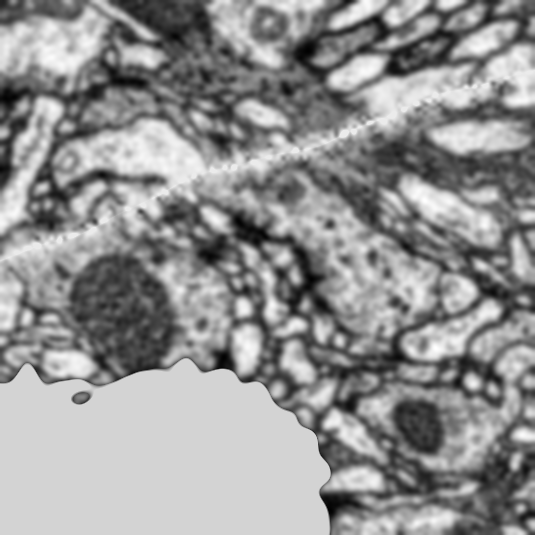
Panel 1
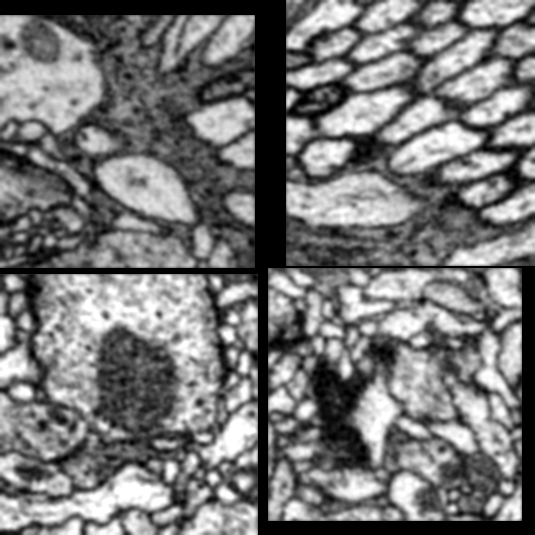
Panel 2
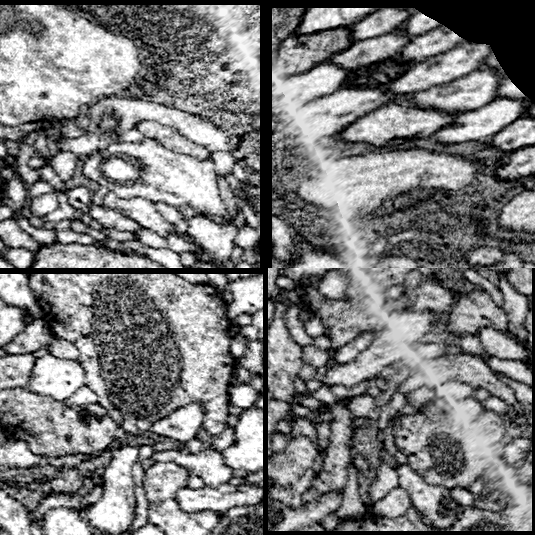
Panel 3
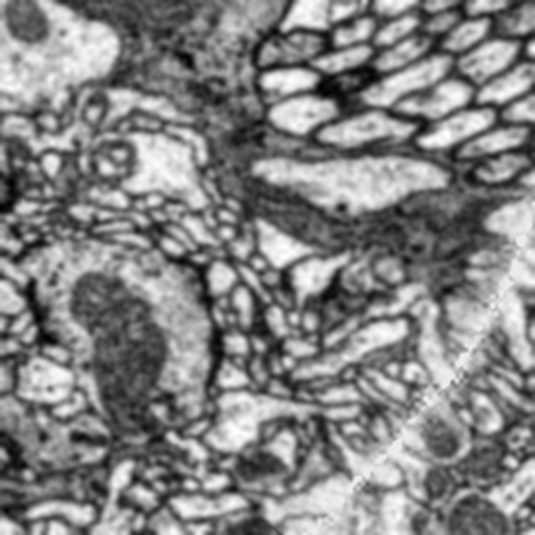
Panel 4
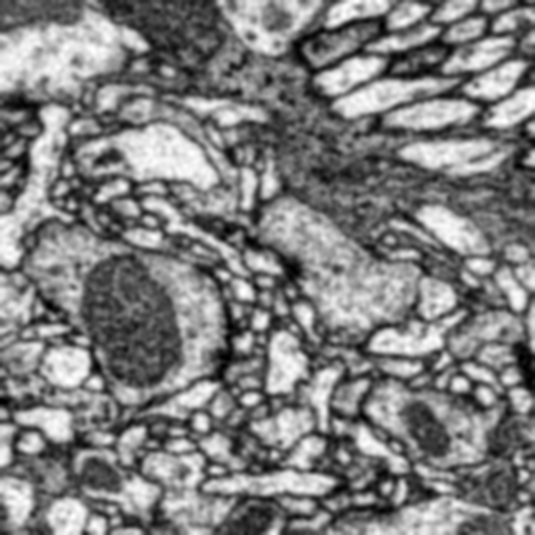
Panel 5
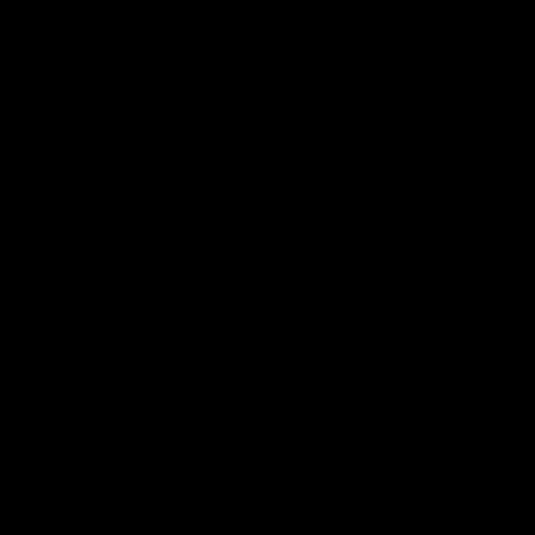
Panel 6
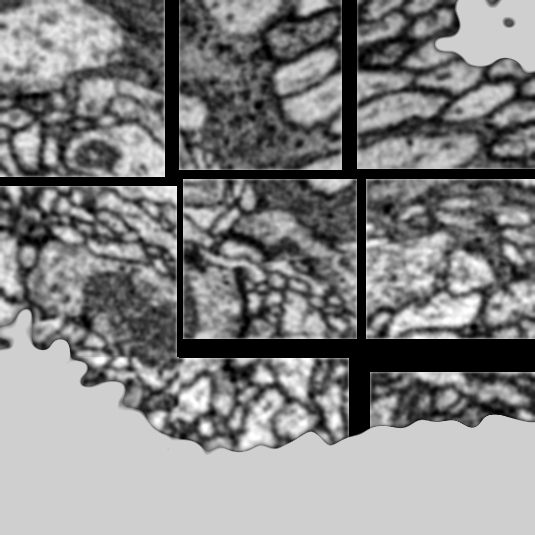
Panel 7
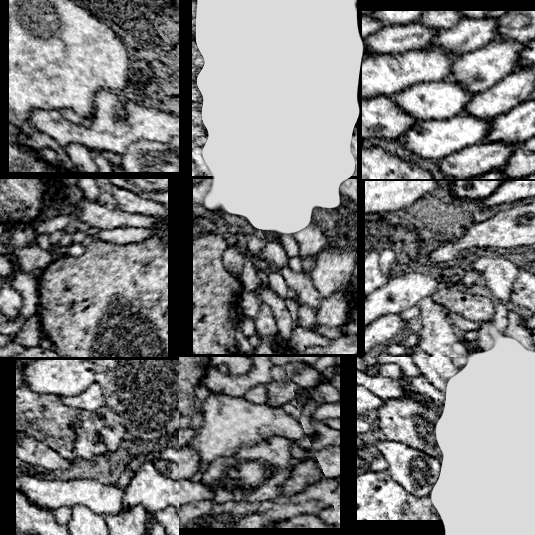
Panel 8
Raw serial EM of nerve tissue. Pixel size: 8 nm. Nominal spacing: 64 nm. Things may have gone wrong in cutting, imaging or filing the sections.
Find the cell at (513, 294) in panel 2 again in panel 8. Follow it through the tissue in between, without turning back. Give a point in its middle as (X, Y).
(501, 274)

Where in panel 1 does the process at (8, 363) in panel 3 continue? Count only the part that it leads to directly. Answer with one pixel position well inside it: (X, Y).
(21, 356)

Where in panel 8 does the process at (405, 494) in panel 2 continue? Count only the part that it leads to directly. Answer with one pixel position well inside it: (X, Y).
(419, 473)

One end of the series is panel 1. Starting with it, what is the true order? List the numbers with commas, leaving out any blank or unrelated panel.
1, 5, 7, 3, 4, 8, 2

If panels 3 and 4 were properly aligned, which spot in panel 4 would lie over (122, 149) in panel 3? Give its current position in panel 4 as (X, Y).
(106, 140)

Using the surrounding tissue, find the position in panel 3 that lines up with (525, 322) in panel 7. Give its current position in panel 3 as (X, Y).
(481, 336)

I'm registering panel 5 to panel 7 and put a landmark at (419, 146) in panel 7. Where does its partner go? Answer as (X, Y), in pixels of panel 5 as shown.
(439, 156)

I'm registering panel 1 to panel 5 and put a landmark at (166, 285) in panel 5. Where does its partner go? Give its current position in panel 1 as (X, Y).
(165, 279)

